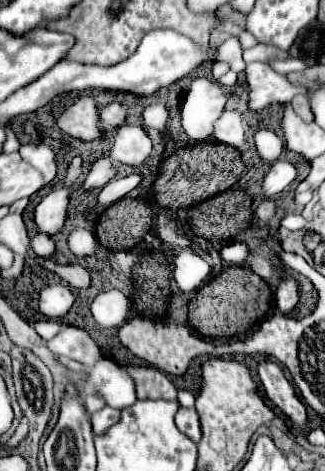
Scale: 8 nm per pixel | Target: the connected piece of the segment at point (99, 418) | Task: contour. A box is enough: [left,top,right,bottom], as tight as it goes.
[92,407,120,435]

